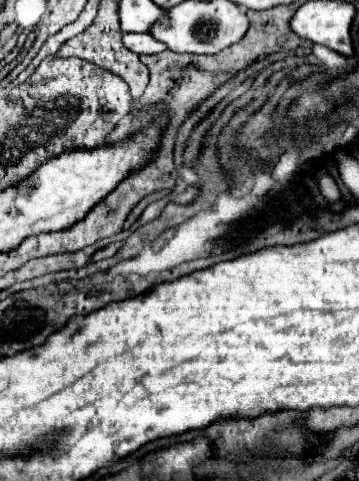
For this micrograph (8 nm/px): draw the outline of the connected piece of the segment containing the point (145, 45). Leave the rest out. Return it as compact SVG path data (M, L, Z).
M124 33L124 45L138 55L142 55L142 53L146 53L146 55L162 53L164 49L168 49L164 43L156 41L150 33Z

